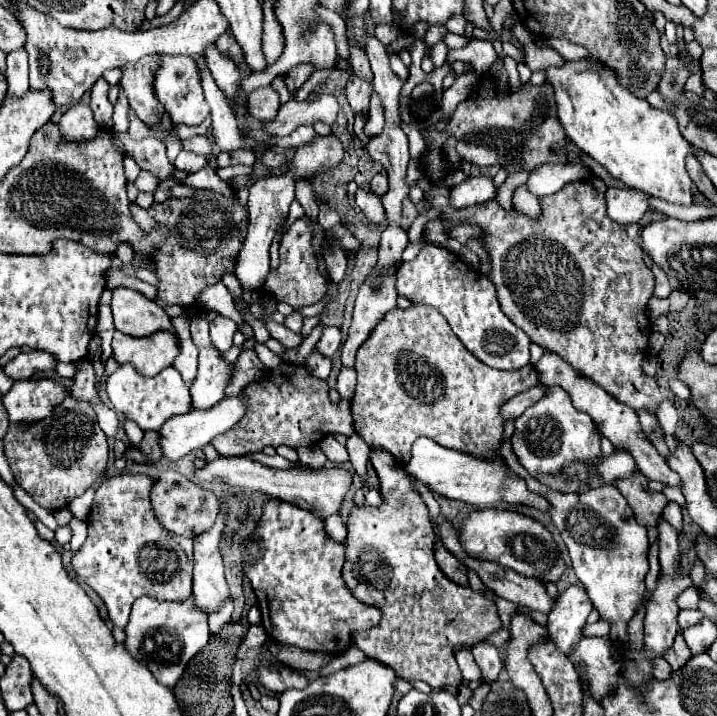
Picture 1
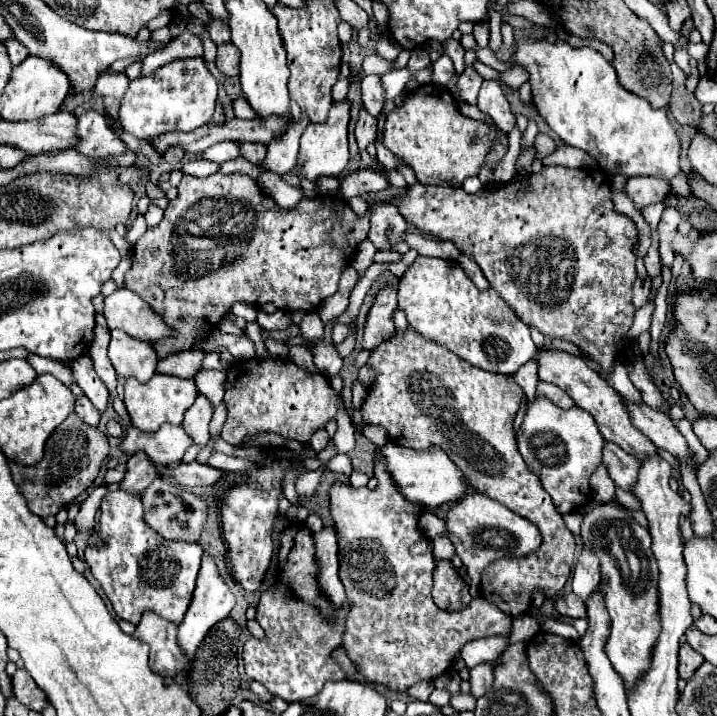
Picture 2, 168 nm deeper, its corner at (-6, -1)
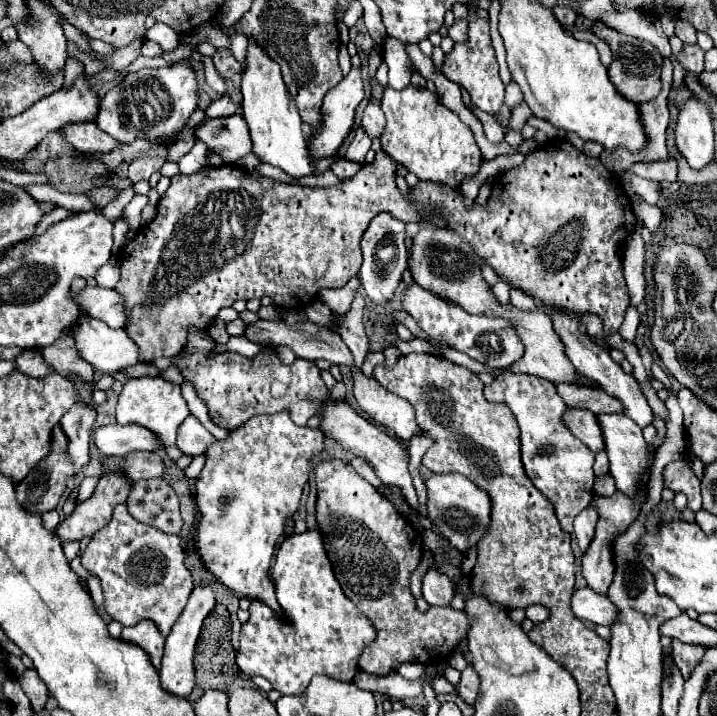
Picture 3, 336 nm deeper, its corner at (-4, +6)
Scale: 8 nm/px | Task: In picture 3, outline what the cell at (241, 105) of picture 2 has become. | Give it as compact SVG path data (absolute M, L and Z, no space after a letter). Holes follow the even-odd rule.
M222 96L222 98L216 98L208 108L206 108L206 116L208 118L218 118L218 116L232 116L238 112L238 106L228 98L228 96Z

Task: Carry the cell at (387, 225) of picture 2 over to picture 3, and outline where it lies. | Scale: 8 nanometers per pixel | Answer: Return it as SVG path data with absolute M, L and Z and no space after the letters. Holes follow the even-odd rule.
M382 212L372 218L370 226L366 228L366 232L362 236L360 246L362 246L362 254L364 254L364 264L360 268L358 278L366 290L366 296L376 306L394 300L394 292L402 280L404 270L408 268L408 254L406 254L406 246L404 246L404 228L406 228L404 222L396 220L388 212Z

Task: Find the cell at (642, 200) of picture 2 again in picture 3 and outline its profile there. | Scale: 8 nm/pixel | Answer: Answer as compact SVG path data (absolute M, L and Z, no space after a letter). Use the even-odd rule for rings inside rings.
M670 156L666 160L658 160L658 162L636 162L630 168L634 174L646 178L646 180L654 180L654 182L674 182L676 174L678 174L678 164L676 160Z

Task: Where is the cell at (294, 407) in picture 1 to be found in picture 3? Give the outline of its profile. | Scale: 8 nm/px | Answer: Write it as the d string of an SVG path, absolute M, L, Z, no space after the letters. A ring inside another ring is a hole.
M188 328L188 344L174 356L174 366L180 370L184 382L190 382L208 406L210 418L226 430L238 428L254 414L274 414L282 410L288 410L298 426L306 426L328 394L314 362L296 358L294 364L286 366L278 360L274 348L262 348L254 358L236 352L216 354L214 342L206 340L206 332L200 332L200 328Z

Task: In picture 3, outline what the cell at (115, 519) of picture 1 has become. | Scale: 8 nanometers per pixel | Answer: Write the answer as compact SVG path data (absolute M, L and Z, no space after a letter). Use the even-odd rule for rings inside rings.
M118 504L110 524L92 536L82 554L82 566L100 578L104 608L112 620L122 626L136 626L138 620L152 620L162 636L168 636L194 588L192 576L184 566L180 538L138 522L126 512L124 504Z

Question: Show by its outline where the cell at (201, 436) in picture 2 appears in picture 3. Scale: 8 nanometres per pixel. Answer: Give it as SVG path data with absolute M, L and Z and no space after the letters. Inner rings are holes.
M188 416L178 428L176 446L180 448L182 454L196 458L204 452L204 448L208 444L212 444L212 440L216 440L216 438L200 424L200 420L194 416Z

